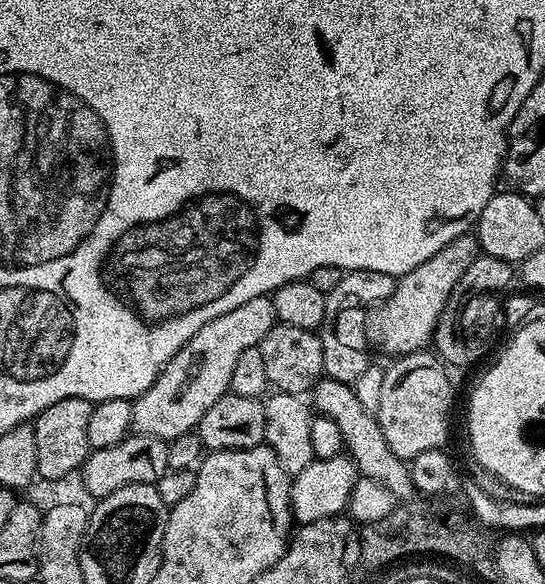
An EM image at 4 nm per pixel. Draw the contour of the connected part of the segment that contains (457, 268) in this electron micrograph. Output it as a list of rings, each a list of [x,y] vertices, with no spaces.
[[[475,234],[459,235],[447,243],[430,261],[422,261],[418,269],[399,276],[394,293],[367,316],[366,334],[369,344],[391,357],[423,351],[433,342],[440,314],[449,306],[448,298],[456,295],[456,286],[476,260],[478,244]]]

